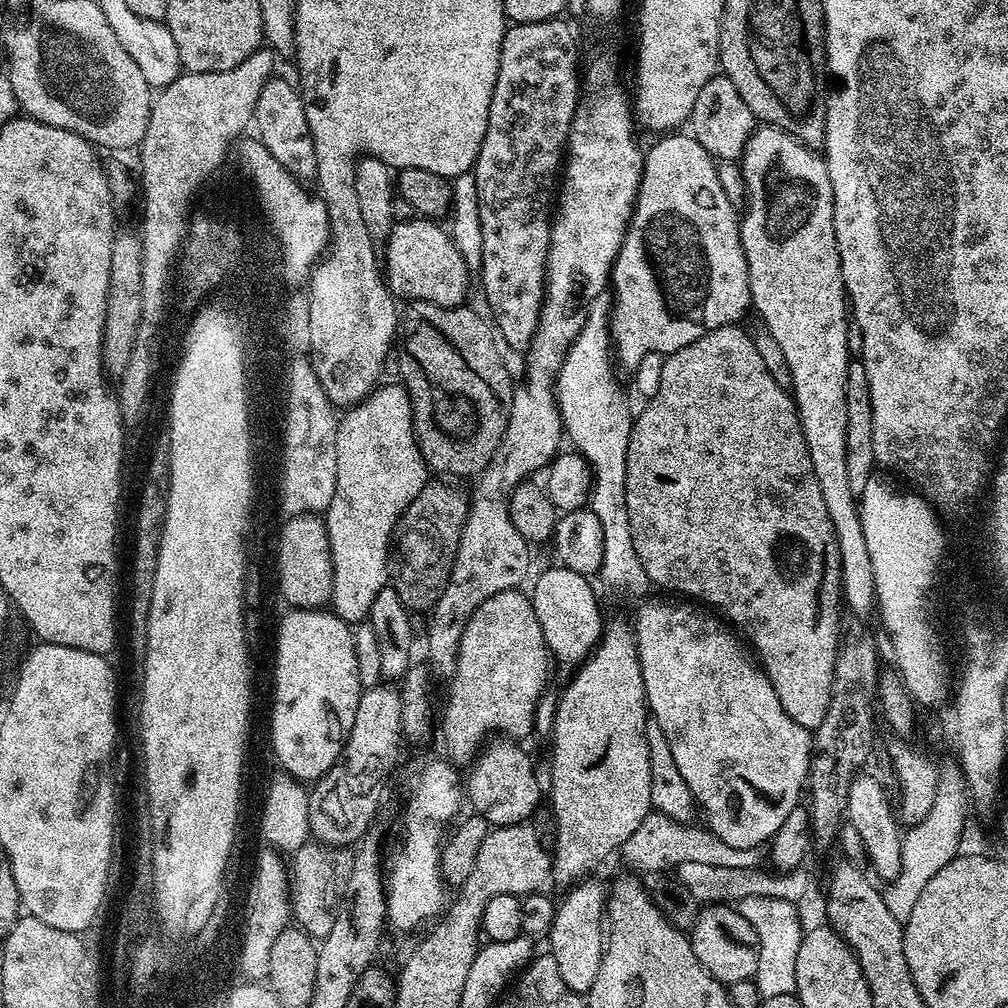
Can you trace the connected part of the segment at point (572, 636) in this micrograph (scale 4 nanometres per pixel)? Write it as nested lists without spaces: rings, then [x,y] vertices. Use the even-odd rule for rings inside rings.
[[[561,564],[546,569],[536,580],[530,599],[542,627],[551,657],[570,670],[579,667],[590,657],[603,632],[604,617],[596,594],[587,577]]]

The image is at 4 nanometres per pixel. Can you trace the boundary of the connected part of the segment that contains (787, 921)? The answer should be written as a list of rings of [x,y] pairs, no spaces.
[[[772,896],[744,897],[736,904],[737,911],[755,930],[759,958],[754,979],[762,998],[795,993],[798,948],[804,933],[796,908],[793,901],[774,899]]]

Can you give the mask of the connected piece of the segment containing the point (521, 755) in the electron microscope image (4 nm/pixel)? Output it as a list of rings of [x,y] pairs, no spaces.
[[[508,738],[489,741],[473,761],[464,790],[471,808],[493,827],[523,824],[532,818],[540,802],[540,784],[529,756]]]

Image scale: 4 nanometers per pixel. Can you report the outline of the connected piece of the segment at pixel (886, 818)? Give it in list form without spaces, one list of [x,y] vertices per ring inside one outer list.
[[[857,775],[849,788],[844,815],[847,823],[852,823],[864,852],[868,855],[868,864],[876,871],[875,879],[883,882],[895,882],[900,879],[902,862],[902,824],[894,811],[894,804],[888,801],[884,788],[872,776]]]

